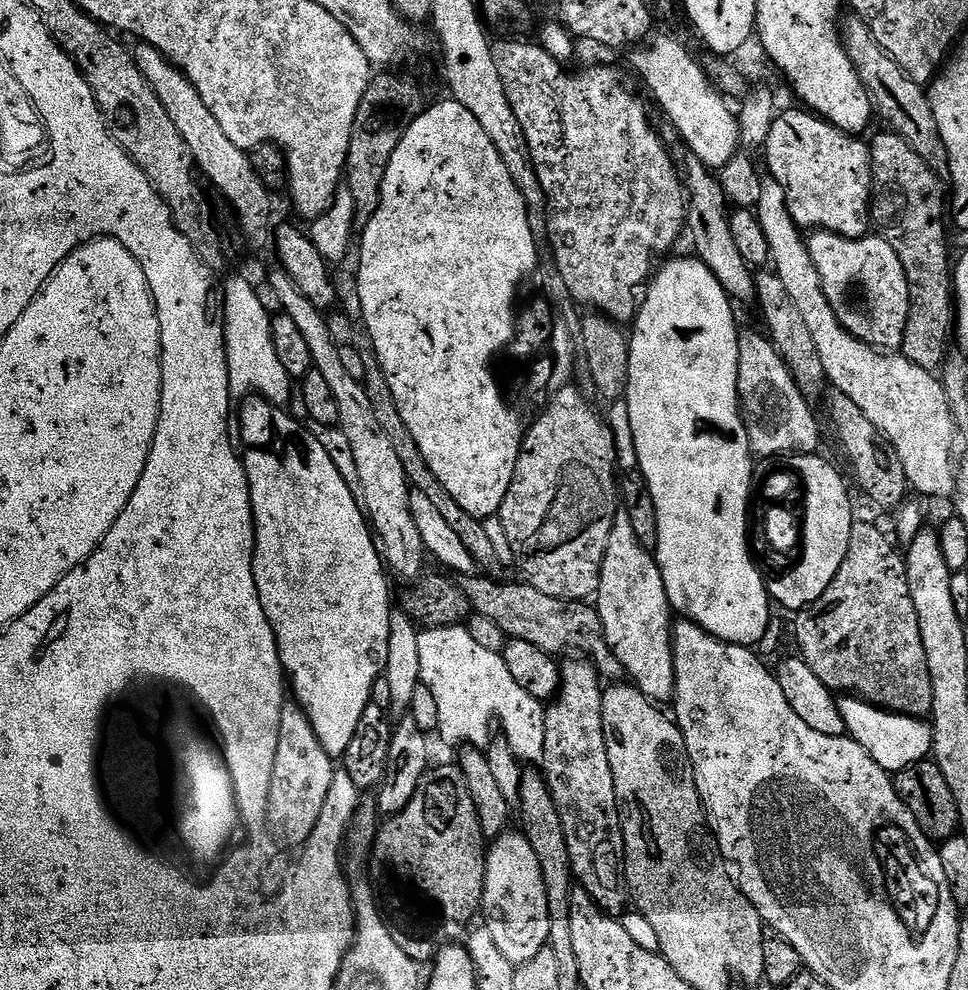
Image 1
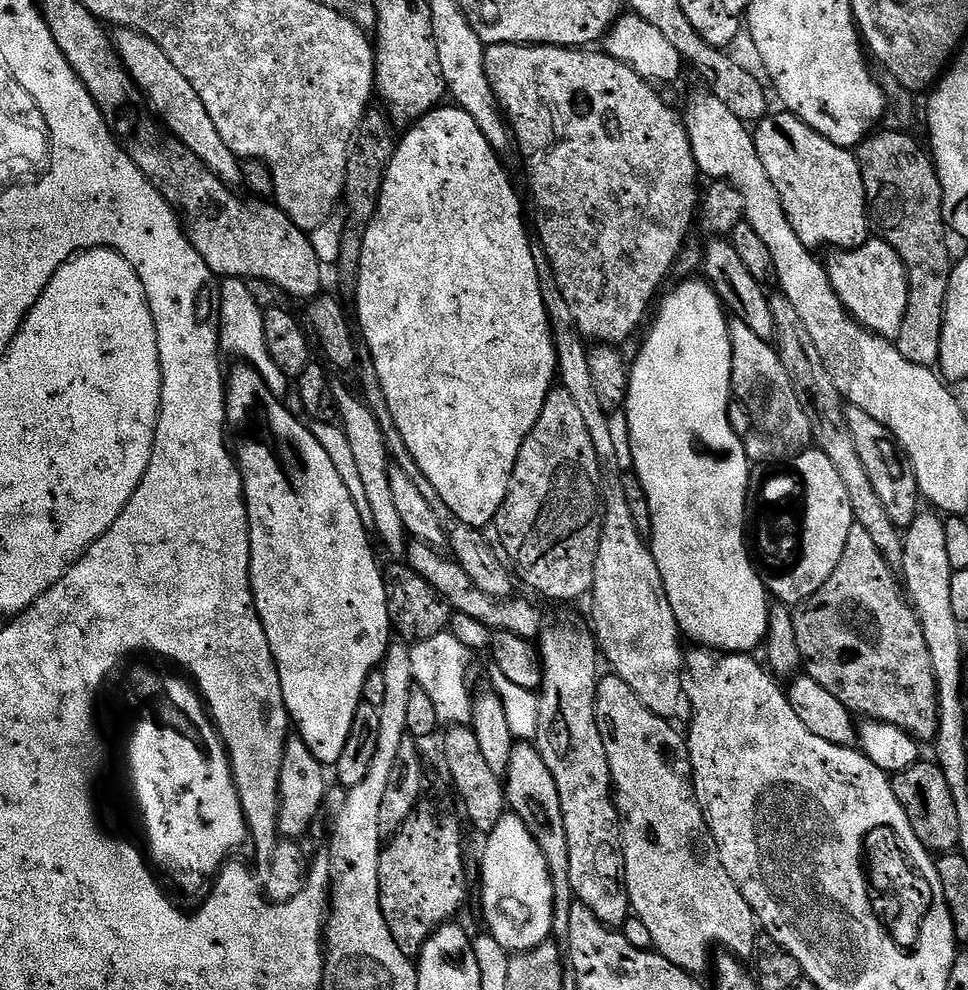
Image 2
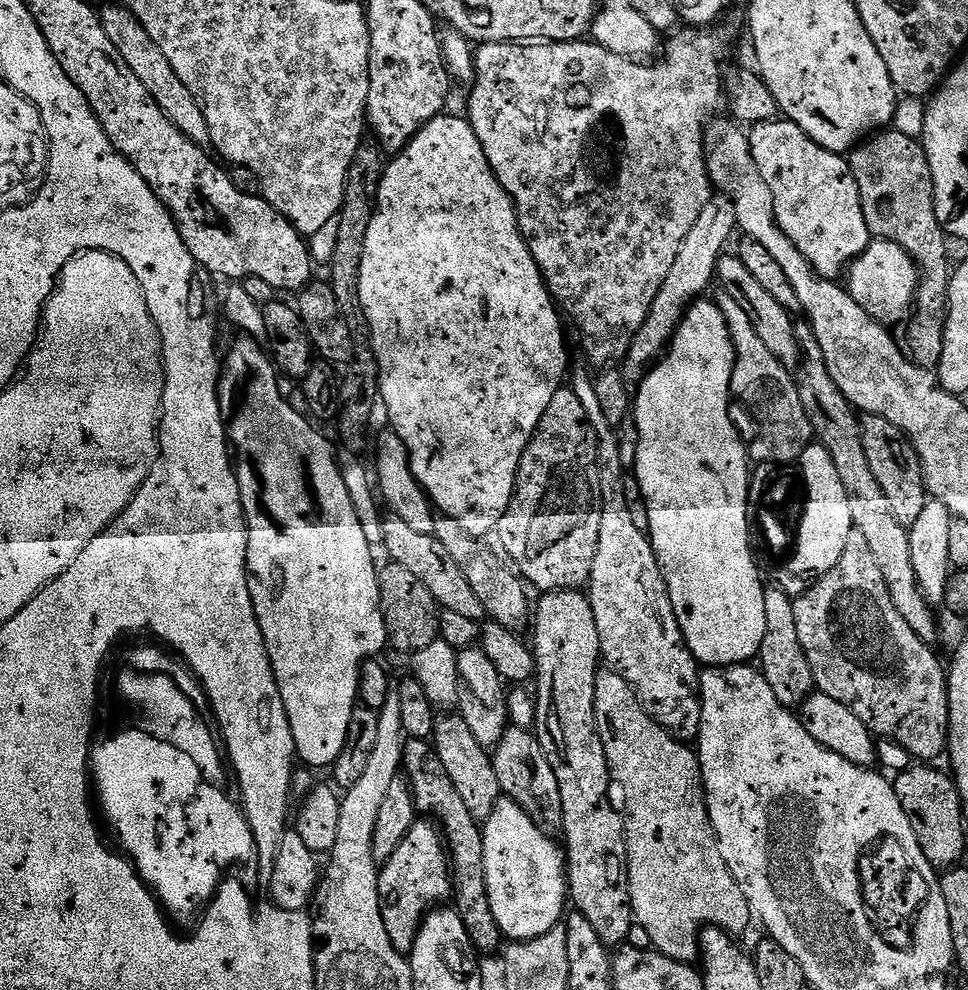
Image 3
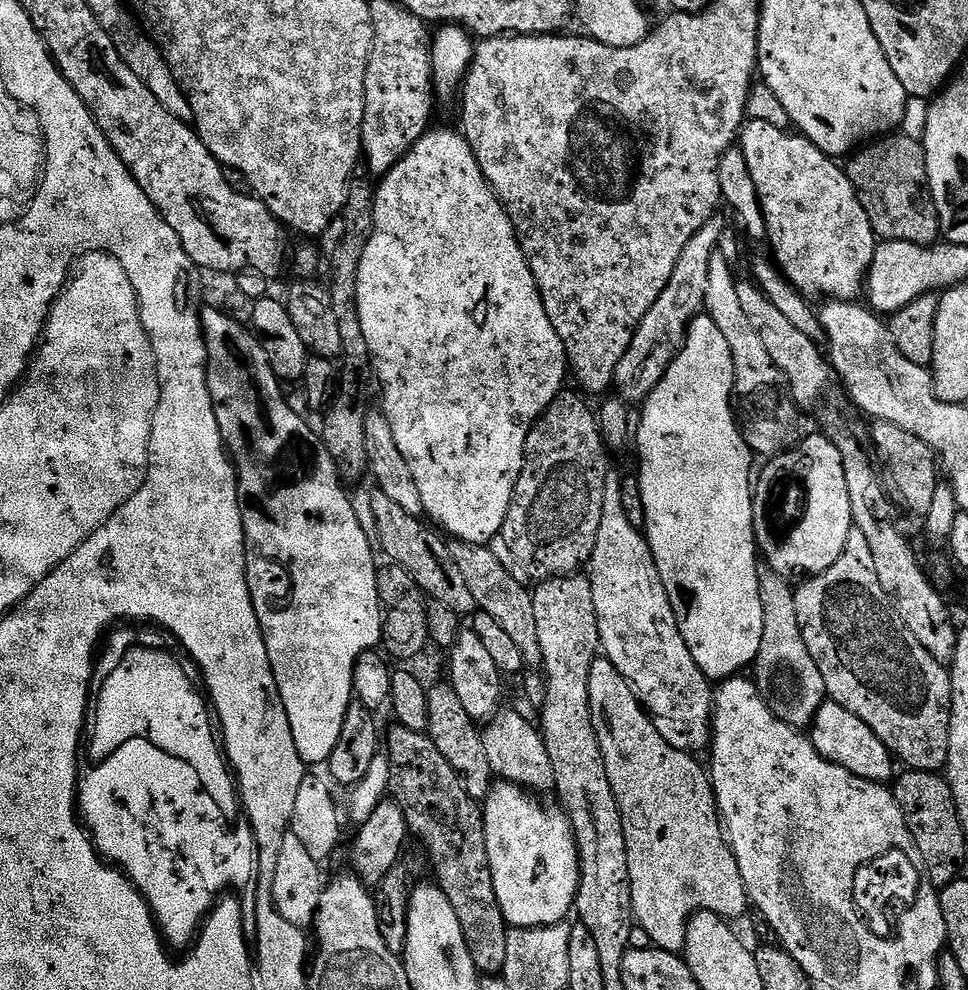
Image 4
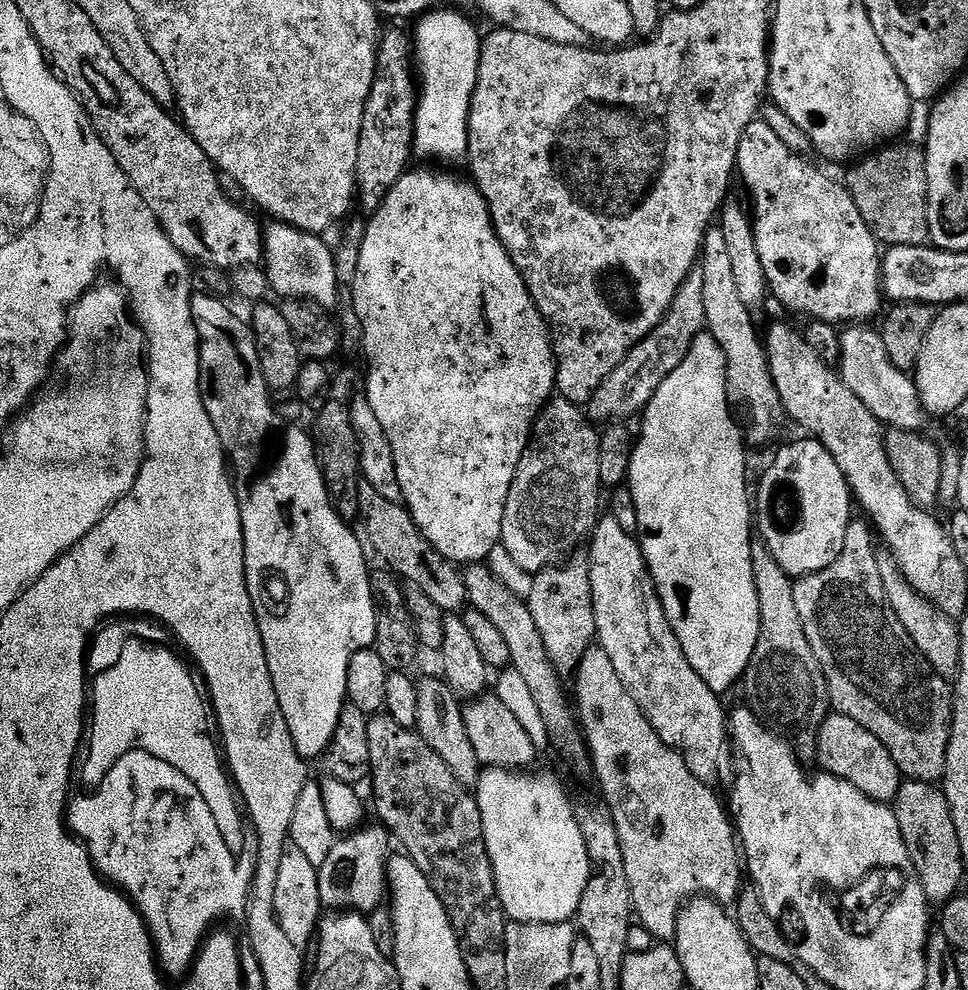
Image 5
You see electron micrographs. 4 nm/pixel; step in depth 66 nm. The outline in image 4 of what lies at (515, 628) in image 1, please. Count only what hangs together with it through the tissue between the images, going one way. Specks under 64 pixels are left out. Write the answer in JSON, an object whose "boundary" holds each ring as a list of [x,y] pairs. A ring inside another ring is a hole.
{"boundary":[[[373,495],[373,508],[378,536],[381,539],[380,552],[388,555],[387,559],[391,563],[405,568],[428,600],[442,602],[442,606],[454,610],[454,614],[461,618],[471,617],[477,611],[474,594],[470,594],[458,566],[454,566],[454,558],[450,558],[445,537],[433,531],[421,517],[406,514],[406,510],[390,502],[390,498]]]}

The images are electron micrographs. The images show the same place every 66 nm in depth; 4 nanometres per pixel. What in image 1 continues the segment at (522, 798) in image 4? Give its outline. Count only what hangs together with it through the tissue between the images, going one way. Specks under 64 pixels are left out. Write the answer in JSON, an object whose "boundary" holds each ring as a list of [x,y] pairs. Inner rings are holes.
{"boundary":[[[509,830],[503,832],[497,840],[491,841],[486,852],[488,865],[484,879],[484,902],[482,916],[485,916],[486,927],[490,930],[498,950],[502,950],[505,958],[517,966],[530,962],[534,954],[548,947],[550,938],[550,910],[546,902],[546,886],[542,882],[542,866],[538,866],[538,854],[534,854],[534,846],[525,838],[523,831]]]}

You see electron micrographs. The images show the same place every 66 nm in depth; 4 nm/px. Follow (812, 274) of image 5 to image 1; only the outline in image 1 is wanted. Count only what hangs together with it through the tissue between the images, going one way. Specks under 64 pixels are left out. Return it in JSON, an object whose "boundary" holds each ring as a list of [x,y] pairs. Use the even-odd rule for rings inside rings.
{"boundary":[[[796,106],[789,112],[781,111],[770,126],[762,155],[768,163],[767,175],[778,182],[784,191],[790,214],[797,228],[837,232],[851,240],[860,240],[870,232],[870,205],[872,203],[872,153],[869,145],[855,135],[838,130],[827,120],[803,107]]]}

